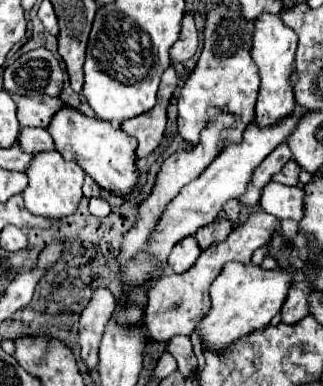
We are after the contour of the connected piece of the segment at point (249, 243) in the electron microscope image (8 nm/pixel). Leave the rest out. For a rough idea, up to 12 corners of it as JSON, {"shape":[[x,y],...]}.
{"shape":[[253,213],[185,273],[149,291],[153,341],[191,335],[227,261],[249,263],[279,219]]}

